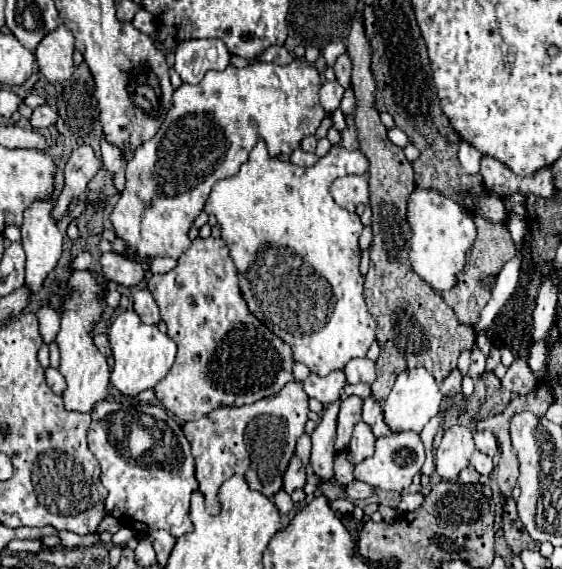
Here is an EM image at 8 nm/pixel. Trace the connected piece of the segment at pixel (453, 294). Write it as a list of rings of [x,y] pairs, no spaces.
[[[476,217],[476,219],[478,219],[478,235],[476,235],[476,241],[474,241],[468,257],[466,257],[464,271],[458,275],[458,281],[456,281],[456,285],[452,289],[436,291],[436,295],[440,295],[456,311],[458,319],[462,323],[466,323],[466,325],[476,325],[478,323],[478,315],[484,309],[484,305],[488,303],[488,299],[490,299],[490,289],[482,285],[482,279],[488,277],[488,275],[500,273],[502,265],[506,261],[510,261],[512,255],[514,255],[514,245],[512,245],[512,239],[510,239],[506,223],[504,225],[496,225],[496,223],[484,221],[480,217]]]

